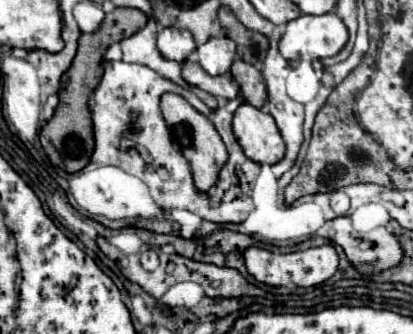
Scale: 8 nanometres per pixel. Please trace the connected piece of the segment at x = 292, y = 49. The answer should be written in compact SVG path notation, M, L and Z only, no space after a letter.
M334 14L300 16L286 24L280 54L288 60L322 60L336 56L348 42L344 22Z

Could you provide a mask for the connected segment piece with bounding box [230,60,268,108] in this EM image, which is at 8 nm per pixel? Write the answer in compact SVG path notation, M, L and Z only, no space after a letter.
M236 60L230 70L232 70L232 76L238 82L246 102L256 108L262 108L268 94L266 94L266 84L264 84L260 70L256 70L252 64L248 64L244 60Z

